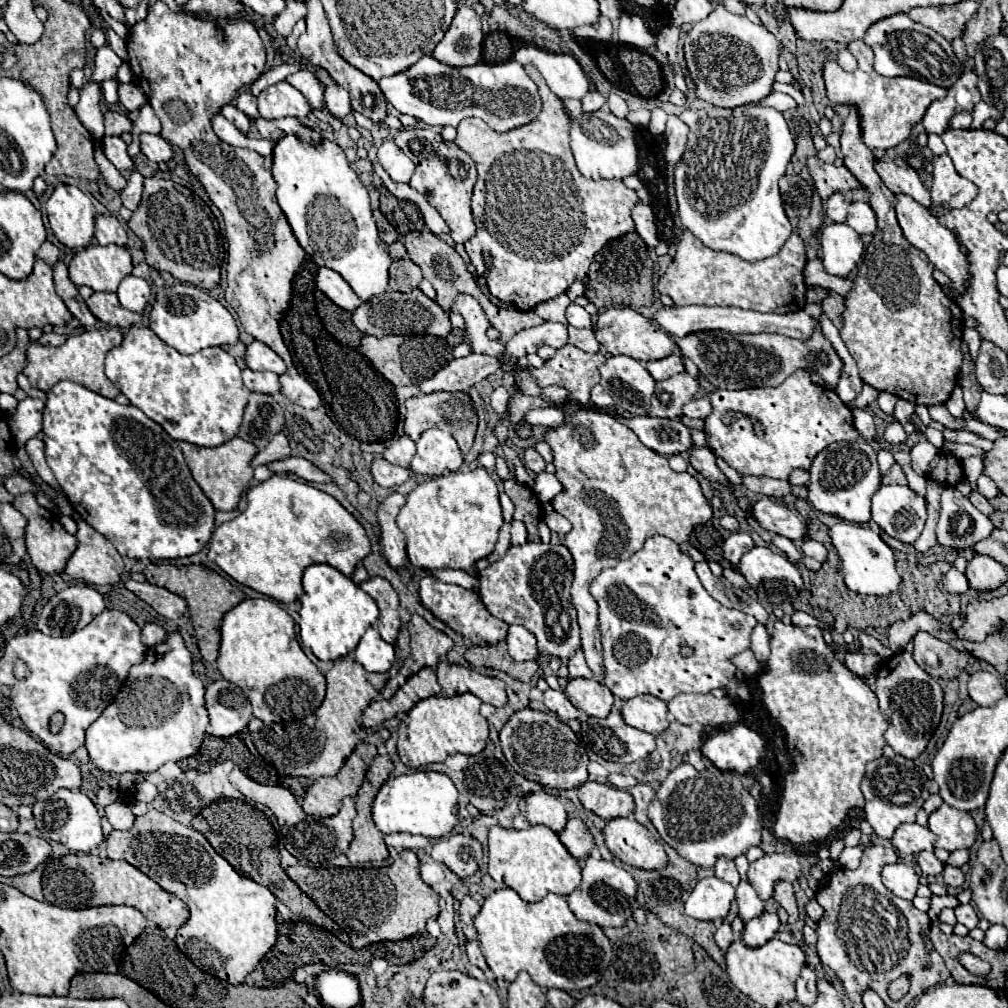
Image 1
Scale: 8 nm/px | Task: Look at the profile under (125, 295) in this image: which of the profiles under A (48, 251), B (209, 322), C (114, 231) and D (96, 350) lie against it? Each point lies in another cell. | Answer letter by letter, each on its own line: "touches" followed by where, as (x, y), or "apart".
A: apart
B: touches (152, 296)
C: apart
D: apart

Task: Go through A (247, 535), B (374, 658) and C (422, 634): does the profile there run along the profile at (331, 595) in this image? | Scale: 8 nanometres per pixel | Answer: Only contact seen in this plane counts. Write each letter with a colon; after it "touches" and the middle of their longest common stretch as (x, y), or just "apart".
A: touches (319, 563)
B: touches (362, 637)
C: apart

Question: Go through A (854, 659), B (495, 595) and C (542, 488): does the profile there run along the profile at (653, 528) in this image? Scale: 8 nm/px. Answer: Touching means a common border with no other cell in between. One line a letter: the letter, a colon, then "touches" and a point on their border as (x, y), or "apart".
A: apart
B: touches (570, 593)
C: touches (560, 484)

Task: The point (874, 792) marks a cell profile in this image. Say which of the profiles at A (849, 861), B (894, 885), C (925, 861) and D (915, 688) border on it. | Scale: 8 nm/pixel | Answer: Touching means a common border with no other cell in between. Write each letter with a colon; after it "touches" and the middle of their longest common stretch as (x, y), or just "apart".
A: apart
B: apart
C: apart
D: touches (904, 756)

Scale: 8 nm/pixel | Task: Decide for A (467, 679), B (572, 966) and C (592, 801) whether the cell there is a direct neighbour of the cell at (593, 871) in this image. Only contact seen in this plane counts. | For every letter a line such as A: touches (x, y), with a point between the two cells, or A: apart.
A: apart
B: touches (578, 917)
C: apart

